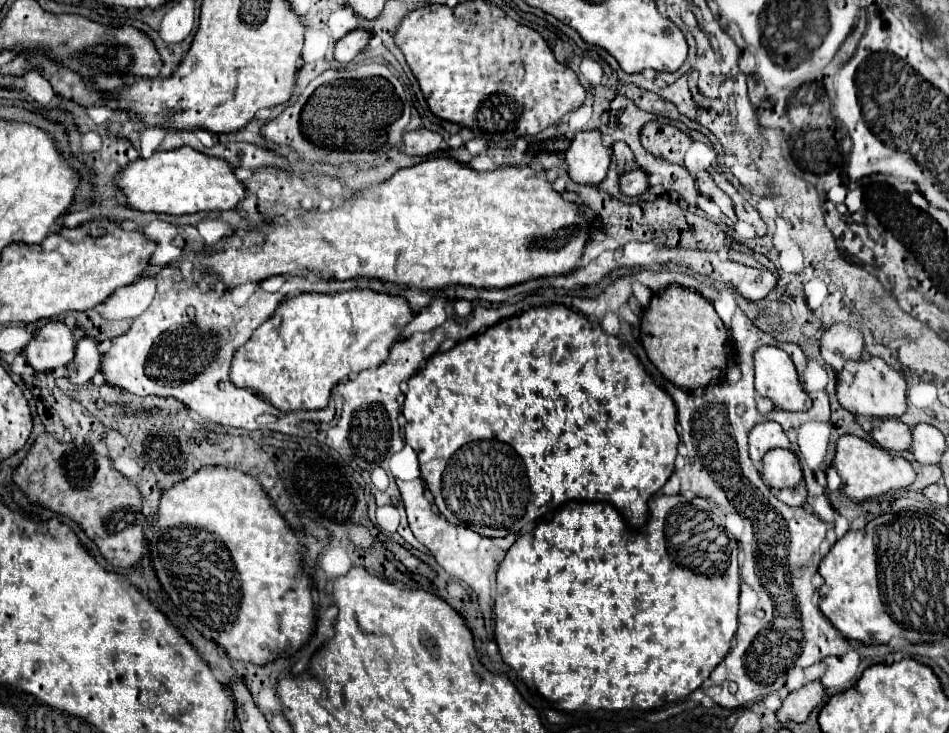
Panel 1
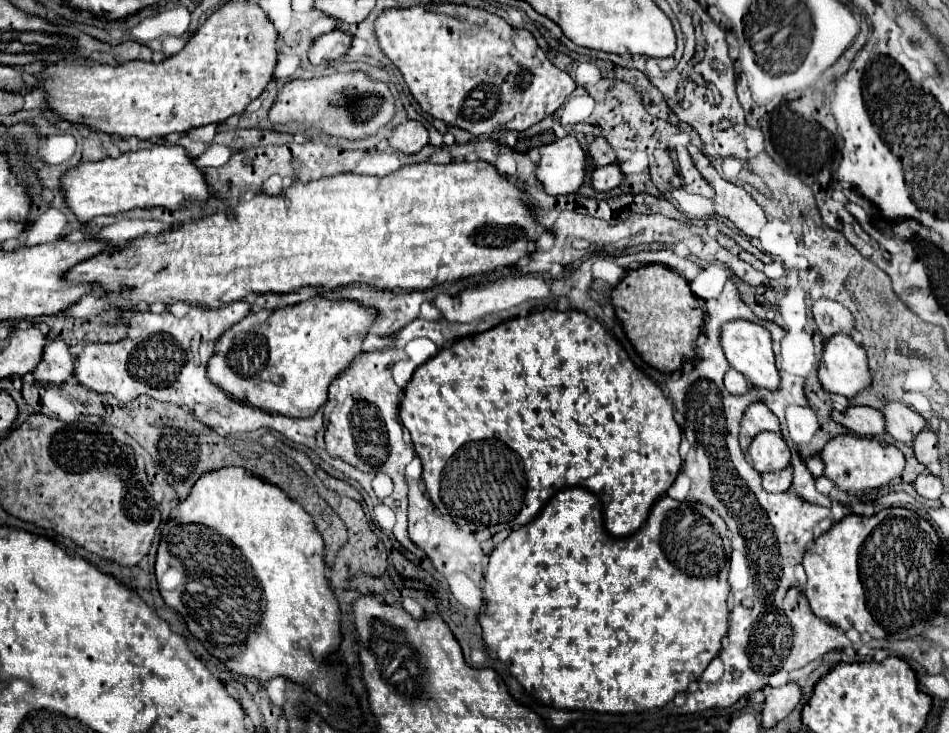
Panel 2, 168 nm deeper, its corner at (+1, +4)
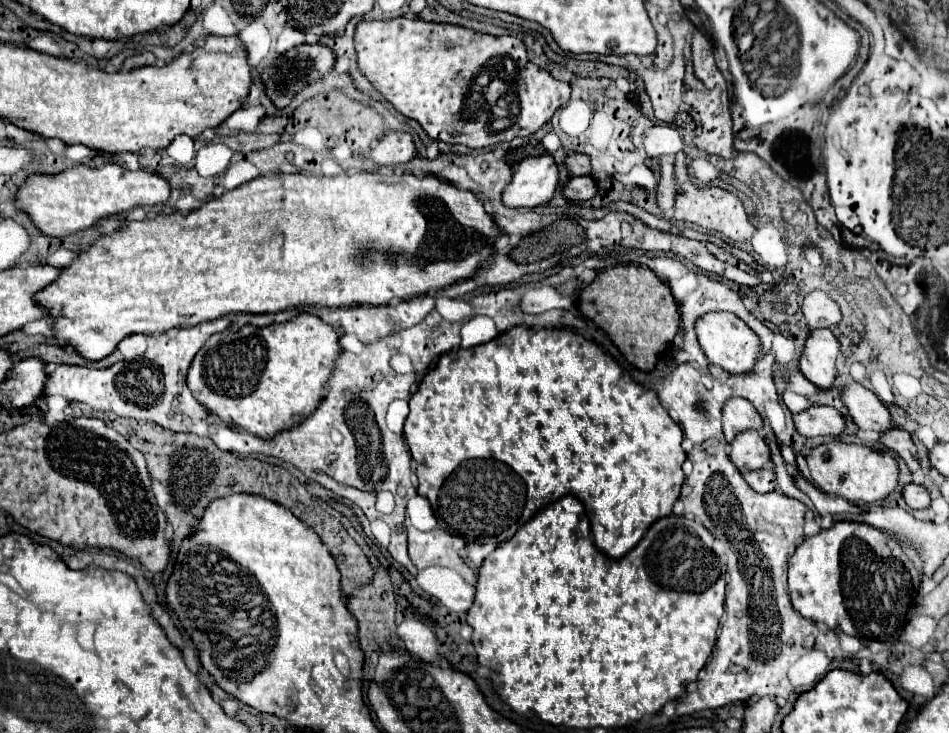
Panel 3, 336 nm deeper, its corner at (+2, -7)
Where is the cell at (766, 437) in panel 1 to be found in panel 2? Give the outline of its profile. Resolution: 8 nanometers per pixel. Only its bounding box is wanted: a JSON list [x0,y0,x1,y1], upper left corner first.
[739,403,781,453]

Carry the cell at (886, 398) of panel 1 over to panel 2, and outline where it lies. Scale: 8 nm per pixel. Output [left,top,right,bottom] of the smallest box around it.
[817,333,871,397]

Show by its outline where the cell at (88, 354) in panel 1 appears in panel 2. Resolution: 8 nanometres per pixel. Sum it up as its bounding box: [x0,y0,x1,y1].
[33,339,75,385]

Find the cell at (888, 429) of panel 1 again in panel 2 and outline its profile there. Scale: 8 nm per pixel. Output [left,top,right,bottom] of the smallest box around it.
[831,405,885,437]

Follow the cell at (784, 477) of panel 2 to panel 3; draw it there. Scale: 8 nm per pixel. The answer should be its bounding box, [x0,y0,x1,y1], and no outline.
[742,468,776,494]

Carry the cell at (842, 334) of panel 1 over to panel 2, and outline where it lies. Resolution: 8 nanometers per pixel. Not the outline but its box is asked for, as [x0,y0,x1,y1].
[811,299,855,339]

